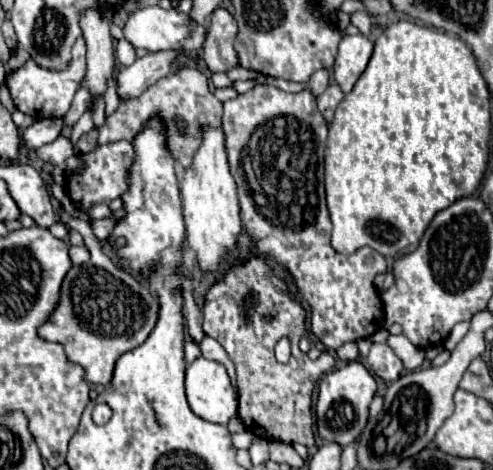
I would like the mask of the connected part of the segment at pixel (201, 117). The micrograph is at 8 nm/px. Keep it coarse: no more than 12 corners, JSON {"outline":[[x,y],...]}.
{"outline":[[182,66],[140,98],[120,100],[98,144],[134,142],[162,120],[178,170],[222,102],[198,68]]}

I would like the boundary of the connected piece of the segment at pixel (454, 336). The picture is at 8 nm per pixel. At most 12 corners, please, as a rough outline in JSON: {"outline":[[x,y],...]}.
{"outline":[[468,322],[456,324],[448,336],[444,348],[452,350],[466,332]]}

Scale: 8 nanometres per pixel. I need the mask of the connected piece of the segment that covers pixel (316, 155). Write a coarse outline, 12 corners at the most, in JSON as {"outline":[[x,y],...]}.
{"outline":[[254,86],[222,130],[244,228],[332,350],[384,324],[382,254],[330,246],[328,122]]}

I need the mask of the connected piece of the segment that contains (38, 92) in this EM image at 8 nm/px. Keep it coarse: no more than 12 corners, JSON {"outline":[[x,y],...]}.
{"outline":[[80,36],[64,70],[32,58],[6,76],[16,108],[64,116],[86,74]]}

